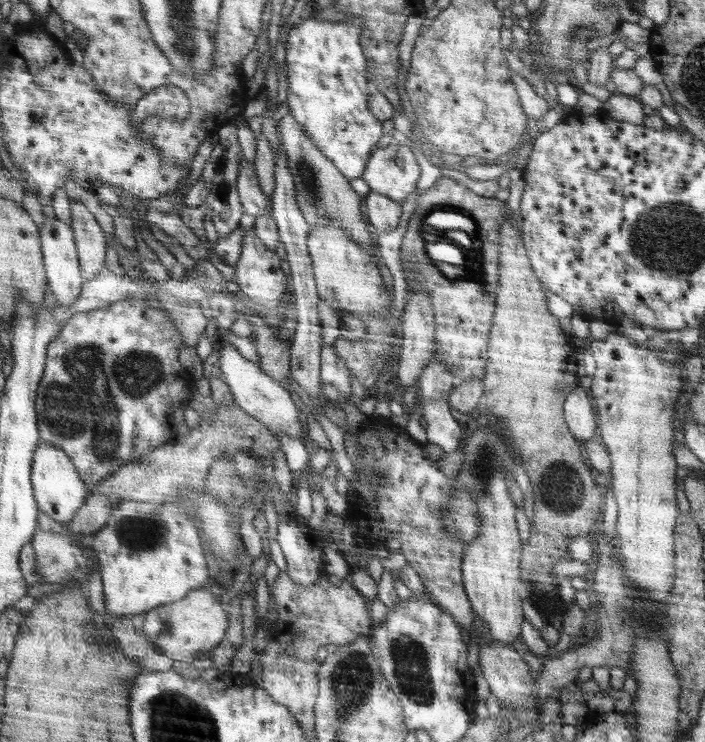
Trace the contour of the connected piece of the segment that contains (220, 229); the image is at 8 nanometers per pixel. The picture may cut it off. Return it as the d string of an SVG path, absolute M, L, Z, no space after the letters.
M234 121L227 122L222 125L216 132L218 134L217 144L214 146L202 174L198 178L198 182L190 188L188 196L194 198L204 198L204 204L210 204L208 219L209 226L220 236L227 236L230 232L240 227L240 220L245 214L239 200L238 192L236 190L236 178L238 176L238 161L241 148L239 140L237 139L237 126Z

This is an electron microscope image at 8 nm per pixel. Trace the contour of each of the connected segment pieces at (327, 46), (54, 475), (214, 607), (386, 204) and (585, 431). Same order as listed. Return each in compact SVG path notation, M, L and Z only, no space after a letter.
M313 15L302 24L291 25L285 48L289 114L349 180L356 180L368 166L370 152L384 131L380 120L366 108L368 92L374 86L366 84L366 57L358 44L356 22L338 21L334 26Z
M46 441L41 443L35 454L33 483L41 510L61 523L73 521L90 498L89 485L82 478L72 457L58 445Z
M200 587L190 591L182 600L166 604L166 608L156 607L152 611L146 611L141 632L164 656L168 656L172 661L190 663L192 658L196 658L196 652L213 650L224 642L227 628L226 612L208 588Z
M371 191L366 198L366 215L380 233L396 230L403 214L402 204Z
M583 388L570 392L565 400L565 417L569 424L569 431L584 442L598 435L591 400Z

